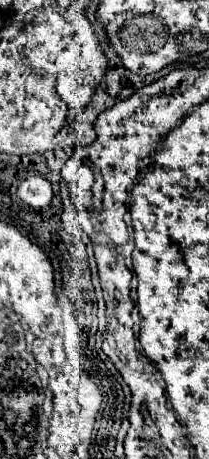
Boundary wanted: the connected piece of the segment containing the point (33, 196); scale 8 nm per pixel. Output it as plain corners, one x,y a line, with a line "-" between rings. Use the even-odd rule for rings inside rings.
31,176
21,182
21,200
31,208
45,208
53,200
53,190
49,180
41,176

